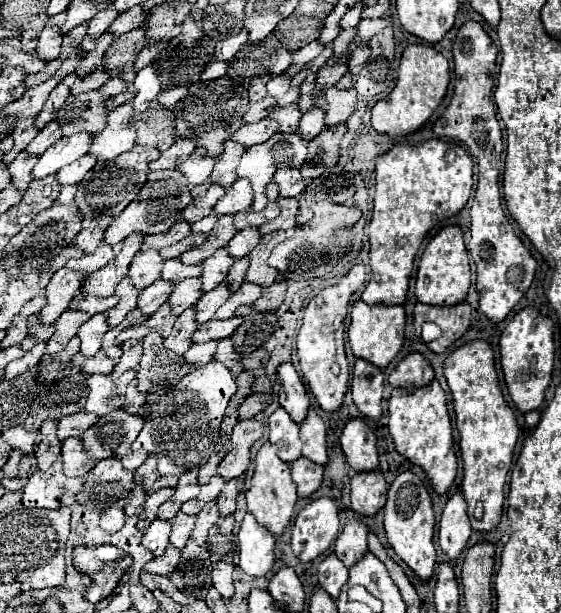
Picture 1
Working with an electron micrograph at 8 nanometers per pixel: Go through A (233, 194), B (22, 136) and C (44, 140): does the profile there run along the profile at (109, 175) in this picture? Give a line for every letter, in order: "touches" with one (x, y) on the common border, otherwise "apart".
A: apart
B: apart
C: apart

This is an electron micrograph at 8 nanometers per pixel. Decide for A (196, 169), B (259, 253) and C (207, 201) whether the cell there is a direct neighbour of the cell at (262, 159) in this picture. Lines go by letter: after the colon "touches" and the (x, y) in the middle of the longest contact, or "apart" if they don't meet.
A: apart
B: apart
C: apart

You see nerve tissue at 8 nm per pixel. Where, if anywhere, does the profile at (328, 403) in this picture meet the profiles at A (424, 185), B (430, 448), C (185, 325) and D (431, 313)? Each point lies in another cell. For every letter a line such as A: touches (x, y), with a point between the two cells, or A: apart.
A: touches (367, 276)
B: apart
C: apart
D: apart

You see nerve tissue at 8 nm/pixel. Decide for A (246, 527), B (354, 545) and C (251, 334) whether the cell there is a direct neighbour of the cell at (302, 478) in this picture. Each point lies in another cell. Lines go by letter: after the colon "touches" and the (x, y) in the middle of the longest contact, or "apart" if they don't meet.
A: apart
B: apart
C: apart

